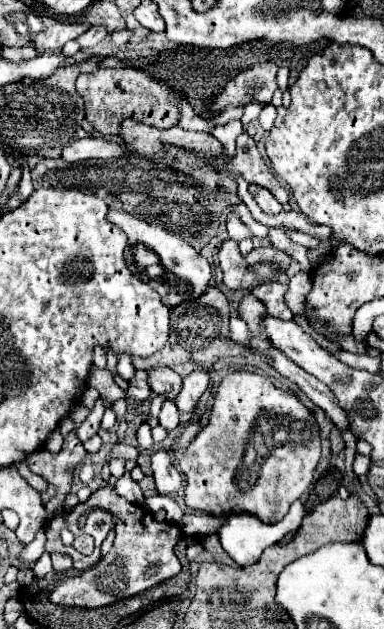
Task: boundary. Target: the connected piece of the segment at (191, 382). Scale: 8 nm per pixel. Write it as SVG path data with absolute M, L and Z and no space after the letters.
M194 371L188 377L182 379L182 389L176 397L176 407L182 413L192 413L196 407L198 399L206 391L206 373L204 371Z

